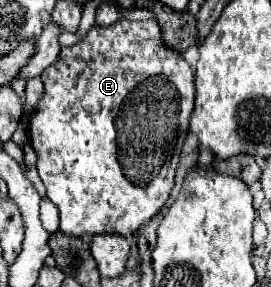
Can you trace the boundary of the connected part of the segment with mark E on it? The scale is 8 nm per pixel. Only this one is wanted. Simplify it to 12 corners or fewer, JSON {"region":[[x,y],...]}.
{"region":[[155,19],[91,27],[31,115],[61,231],[173,189],[195,73]]}

